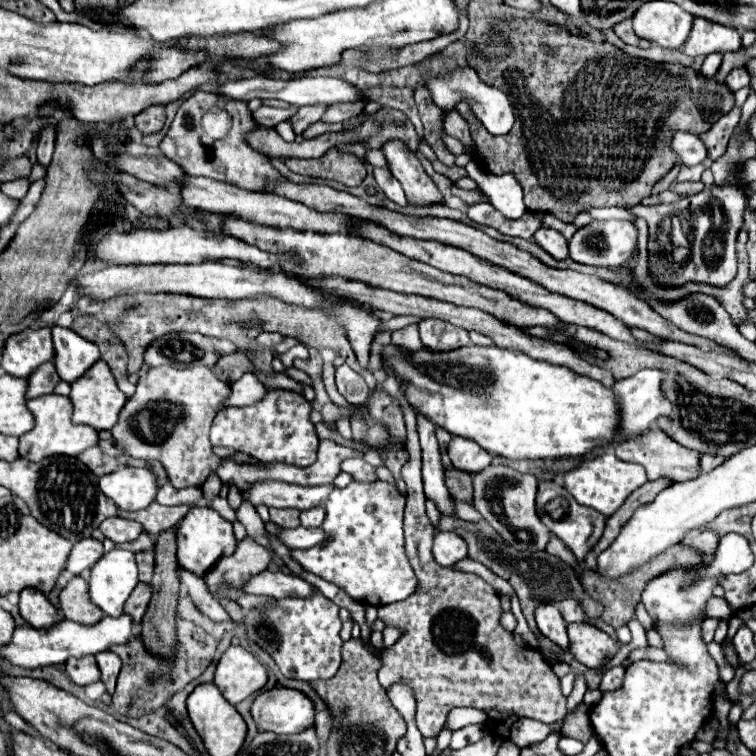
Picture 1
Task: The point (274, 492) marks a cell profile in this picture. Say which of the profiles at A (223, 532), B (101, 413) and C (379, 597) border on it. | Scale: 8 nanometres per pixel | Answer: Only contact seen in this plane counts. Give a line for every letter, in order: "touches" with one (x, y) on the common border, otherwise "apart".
A: apart
B: apart
C: touches (329, 495)

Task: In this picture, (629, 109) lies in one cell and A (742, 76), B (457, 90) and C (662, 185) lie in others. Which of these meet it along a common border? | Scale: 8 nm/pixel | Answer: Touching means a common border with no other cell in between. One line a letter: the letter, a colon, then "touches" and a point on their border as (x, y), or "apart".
A: touches (728, 88)
B: touches (475, 114)
C: touches (662, 177)

